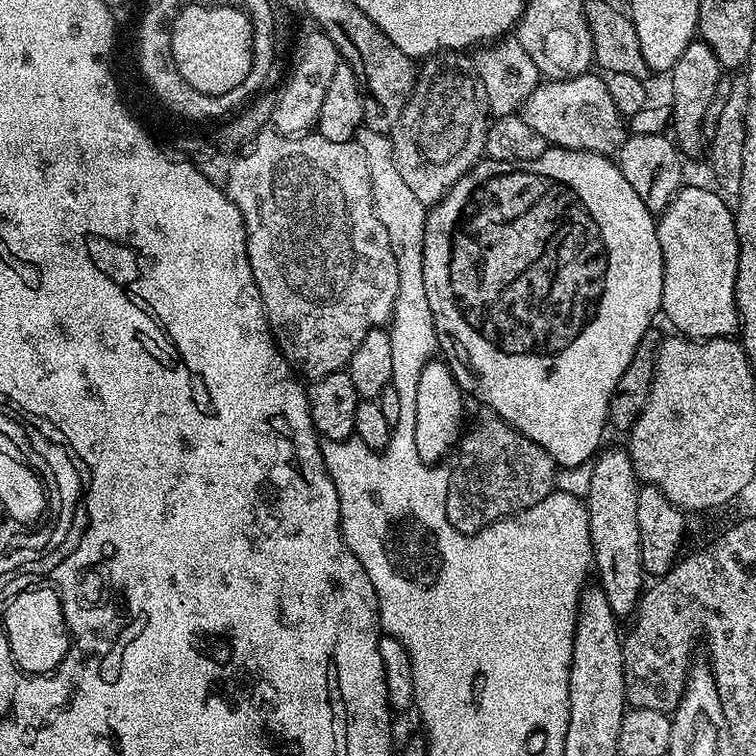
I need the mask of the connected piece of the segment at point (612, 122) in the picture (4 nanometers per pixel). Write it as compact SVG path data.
M585 74L565 80L545 79L526 98L518 115L524 119L548 145L554 148L569 148L583 152L615 153L626 139L625 117L610 98L608 81L603 75Z

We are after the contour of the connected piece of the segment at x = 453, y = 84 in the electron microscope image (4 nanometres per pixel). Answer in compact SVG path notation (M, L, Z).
M463 51L438 52L419 65L416 85L390 133L398 171L414 198L425 206L438 203L485 155L488 99L473 61L464 56Z

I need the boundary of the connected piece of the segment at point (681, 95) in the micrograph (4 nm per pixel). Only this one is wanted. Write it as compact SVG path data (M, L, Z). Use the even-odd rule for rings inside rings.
M697 38L690 46L686 46L682 58L673 66L670 73L672 79L672 132L674 143L685 157L696 156L705 151L706 135L703 132L703 119L706 108L711 104L714 90L722 78L722 67L715 57L714 50L703 40Z

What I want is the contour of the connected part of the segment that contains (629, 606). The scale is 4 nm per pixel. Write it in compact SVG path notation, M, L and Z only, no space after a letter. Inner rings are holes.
M623 447L607 448L595 457L591 465L592 477L588 480L586 507L590 522L590 542L594 572L595 575L600 575L598 587L606 594L610 610L617 617L628 618L635 613L636 603L639 602L646 584L642 546L638 538L638 494L641 485L627 451Z

